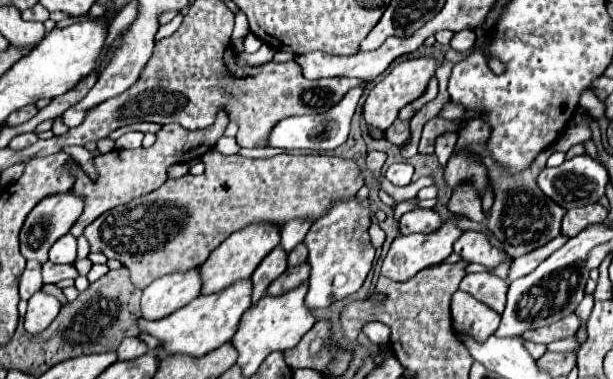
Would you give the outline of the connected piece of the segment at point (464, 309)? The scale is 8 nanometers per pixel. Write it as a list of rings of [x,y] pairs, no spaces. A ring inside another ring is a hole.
[[[455,291],[451,299],[453,327],[459,333],[471,333],[477,341],[485,341],[499,327],[501,315],[495,309],[487,309],[481,301],[475,301],[465,291]]]

